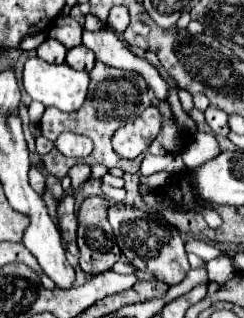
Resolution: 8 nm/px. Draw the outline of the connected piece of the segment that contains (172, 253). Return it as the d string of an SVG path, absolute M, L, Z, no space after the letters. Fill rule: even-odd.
M173 231L173 237L169 239L167 247L161 247L155 257L141 257L141 255L137 257L127 247L121 247L121 251L123 251L123 255L127 255L127 259L137 269L149 273L151 277L155 277L167 285L177 285L179 281L183 281L185 273L189 271L185 245L183 245L183 239L177 231ZM135 259L139 259L139 261L135 261Z

